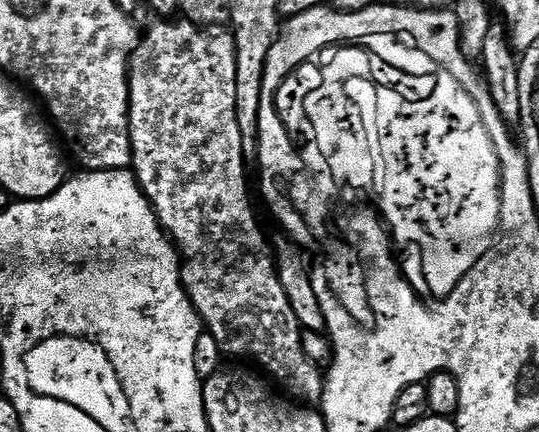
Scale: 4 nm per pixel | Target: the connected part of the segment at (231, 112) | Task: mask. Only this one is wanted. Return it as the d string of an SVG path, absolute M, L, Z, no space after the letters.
M158 21L147 35L145 32L130 56L130 144L134 153L134 177L153 207L159 225L178 248L182 285L190 306L198 310L198 318L208 334L216 337L227 356L251 359L255 368L263 367L258 369L291 400L317 404L326 384L323 368L316 366L308 353L304 353L302 326L296 313L292 313L284 285L280 285L271 240L268 235L266 239L250 204L250 187L246 184L248 160L236 121L233 30L222 25L203 29L197 23L178 22Z

